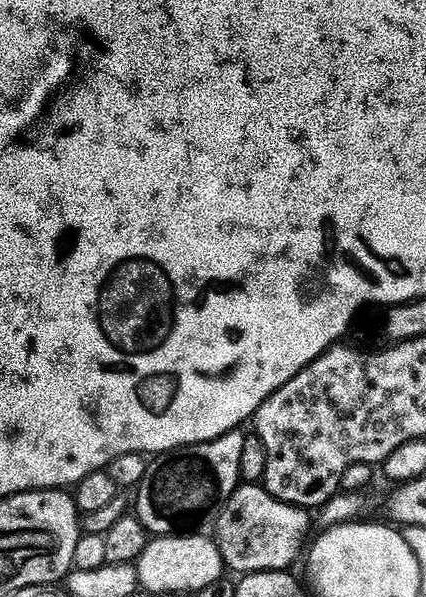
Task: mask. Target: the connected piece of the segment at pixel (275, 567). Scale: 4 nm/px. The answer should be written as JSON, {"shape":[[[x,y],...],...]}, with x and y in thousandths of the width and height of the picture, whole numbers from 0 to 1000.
{"shape":[[[561,811],[507,866],[507,905],[523,948],[533,955],[552,953],[559,963],[678,955],[678,946],[707,926],[711,931],[718,898],[728,893],[728,866],[721,854],[648,836],[613,811]]]}

